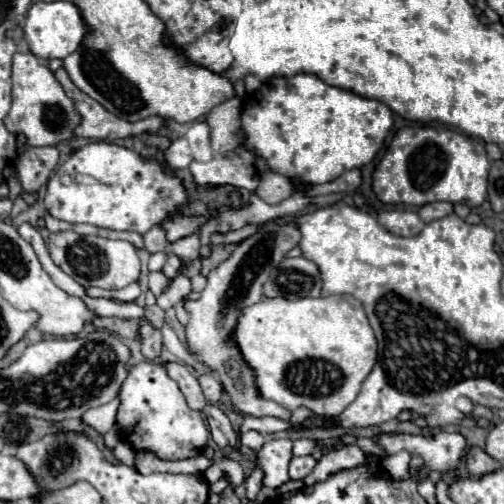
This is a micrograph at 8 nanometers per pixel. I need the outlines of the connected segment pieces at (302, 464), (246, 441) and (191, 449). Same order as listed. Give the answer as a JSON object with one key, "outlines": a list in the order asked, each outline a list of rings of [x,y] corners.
{"outlines":[[[[313,456],[291,458],[291,462],[289,462],[289,476],[291,476],[291,480],[303,480],[305,476],[311,474],[313,466],[315,466]]],[[[245,432],[245,434],[239,434],[239,442],[251,450],[259,450],[265,444],[265,436],[261,436],[259,432]]],[[[141,362],[137,366],[129,368],[129,376],[119,392],[121,406],[117,414],[117,422],[121,424],[121,438],[129,442],[135,450],[153,450],[159,458],[177,460],[177,458],[191,458],[203,452],[207,440],[209,440],[209,428],[203,418],[203,412],[195,412],[187,406],[187,400],[183,392],[179,390],[177,382],[173,382],[167,374],[163,364],[159,362]]]]}

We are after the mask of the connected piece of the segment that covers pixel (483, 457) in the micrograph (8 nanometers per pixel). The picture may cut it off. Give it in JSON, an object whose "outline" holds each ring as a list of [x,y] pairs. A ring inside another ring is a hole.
{"outline":[[[471,448],[465,456],[465,464],[469,468],[469,474],[477,476],[477,478],[501,468],[501,464],[497,460],[493,460],[489,454],[485,454],[485,450],[481,450],[481,448]]]}

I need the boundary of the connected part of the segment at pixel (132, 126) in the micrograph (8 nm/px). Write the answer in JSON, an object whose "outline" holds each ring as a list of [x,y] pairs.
{"outline":[[[63,68],[55,72],[55,78],[63,86],[65,94],[77,104],[77,110],[83,116],[81,128],[77,128],[77,136],[93,138],[93,140],[117,140],[117,138],[135,137],[142,133],[153,133],[164,126],[165,120],[159,117],[146,118],[139,122],[127,122],[117,120],[111,112],[105,112],[101,104],[97,104],[93,98],[89,98],[85,92],[81,92],[67,76]]]}

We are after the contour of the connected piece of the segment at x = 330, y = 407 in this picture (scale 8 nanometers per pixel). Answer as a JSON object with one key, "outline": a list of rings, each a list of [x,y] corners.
{"outline":[[[327,296],[327,298],[263,298],[261,302],[241,310],[237,326],[231,334],[243,360],[255,372],[255,388],[261,398],[273,400],[287,410],[301,406],[313,414],[339,416],[357,396],[363,380],[373,368],[377,358],[377,340],[365,316],[363,304],[353,296]]]}

